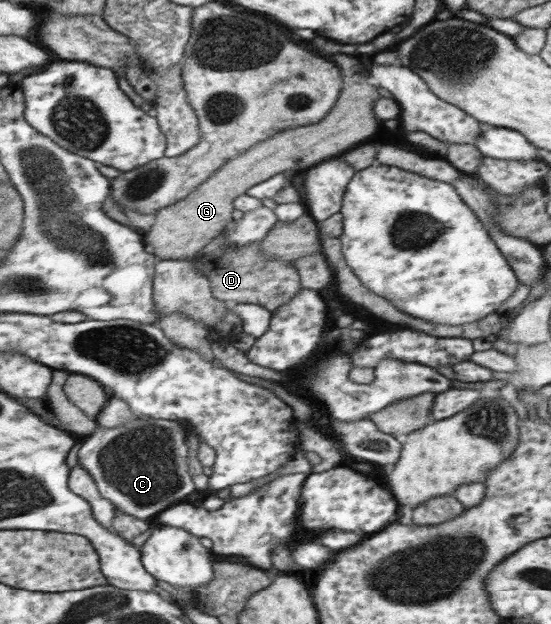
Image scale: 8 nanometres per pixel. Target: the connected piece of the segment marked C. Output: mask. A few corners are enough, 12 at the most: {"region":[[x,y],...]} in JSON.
{"region":[[179,421],[96,426],[73,493],[125,542],[193,493]]}

